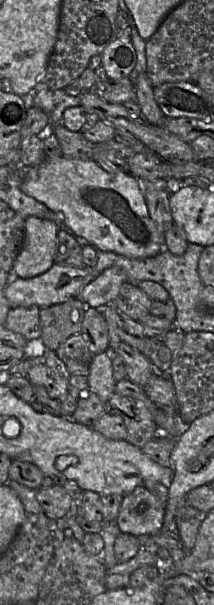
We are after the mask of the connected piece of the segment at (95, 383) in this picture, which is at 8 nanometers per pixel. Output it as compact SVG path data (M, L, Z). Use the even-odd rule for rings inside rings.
M110 351L95 354L87 375L89 389L106 404L115 393L116 380L113 376L112 354Z

